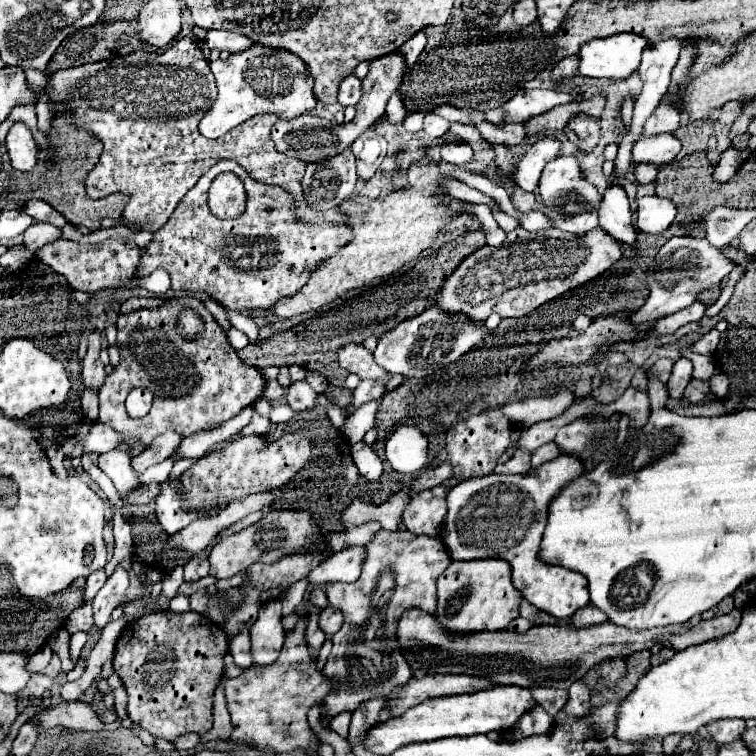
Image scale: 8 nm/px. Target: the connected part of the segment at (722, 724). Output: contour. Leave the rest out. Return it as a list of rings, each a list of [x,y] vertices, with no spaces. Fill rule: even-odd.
[[[733,718],[733,720],[715,720],[715,722],[707,724],[707,732],[719,744],[729,744],[729,742],[739,740],[743,730],[745,730],[745,720],[739,720],[739,718]]]

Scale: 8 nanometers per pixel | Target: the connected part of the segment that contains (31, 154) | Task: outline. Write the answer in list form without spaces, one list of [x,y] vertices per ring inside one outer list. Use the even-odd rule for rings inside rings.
[[[15,122],[7,134],[7,152],[17,172],[29,172],[37,166],[39,150],[31,130],[23,122]]]

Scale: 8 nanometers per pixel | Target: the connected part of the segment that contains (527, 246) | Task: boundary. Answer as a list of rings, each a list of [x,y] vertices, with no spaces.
[[[519,226],[507,234],[501,246],[483,246],[467,256],[445,280],[437,296],[437,306],[447,312],[463,312],[475,322],[485,322],[491,310],[501,318],[525,316],[547,300],[597,278],[619,258],[619,244],[599,226],[583,238],[557,228],[535,234]]]

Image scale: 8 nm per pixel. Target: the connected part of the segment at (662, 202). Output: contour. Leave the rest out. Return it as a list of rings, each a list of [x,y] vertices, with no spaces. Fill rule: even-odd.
[[[659,196],[637,198],[637,226],[647,234],[661,234],[675,220],[675,204]]]

